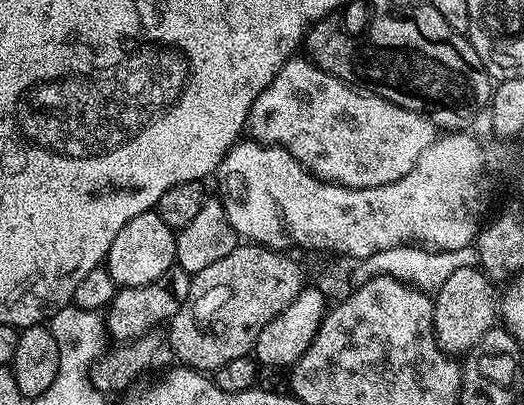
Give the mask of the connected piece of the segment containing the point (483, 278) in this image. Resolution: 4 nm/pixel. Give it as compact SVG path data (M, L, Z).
M478 266L462 267L457 273L449 276L449 281L441 285L434 292L433 321L435 322L435 336L444 351L448 353L466 353L489 333L491 327L497 323L497 291L486 271Z

